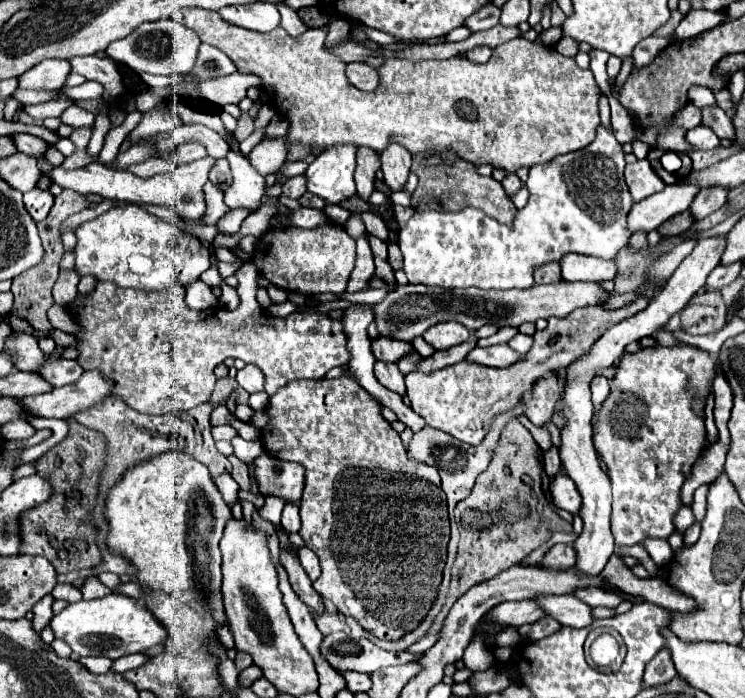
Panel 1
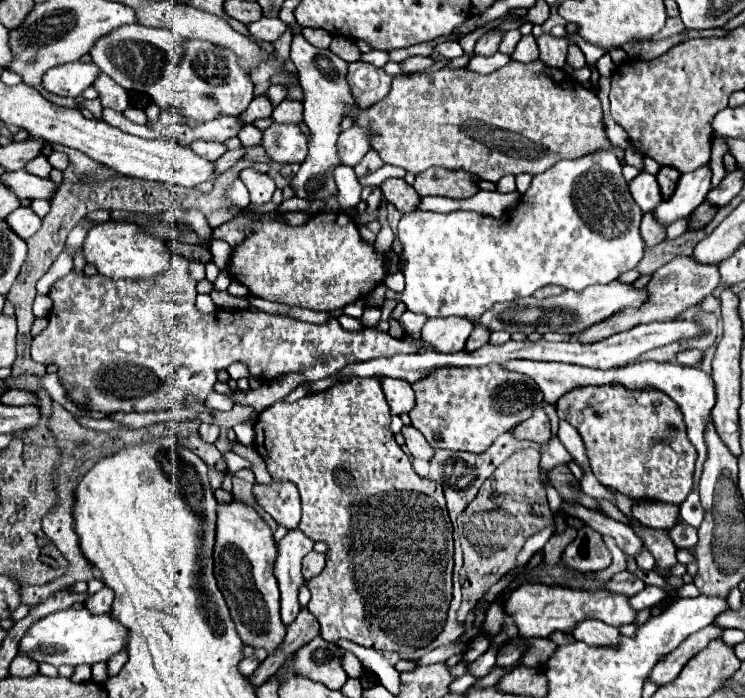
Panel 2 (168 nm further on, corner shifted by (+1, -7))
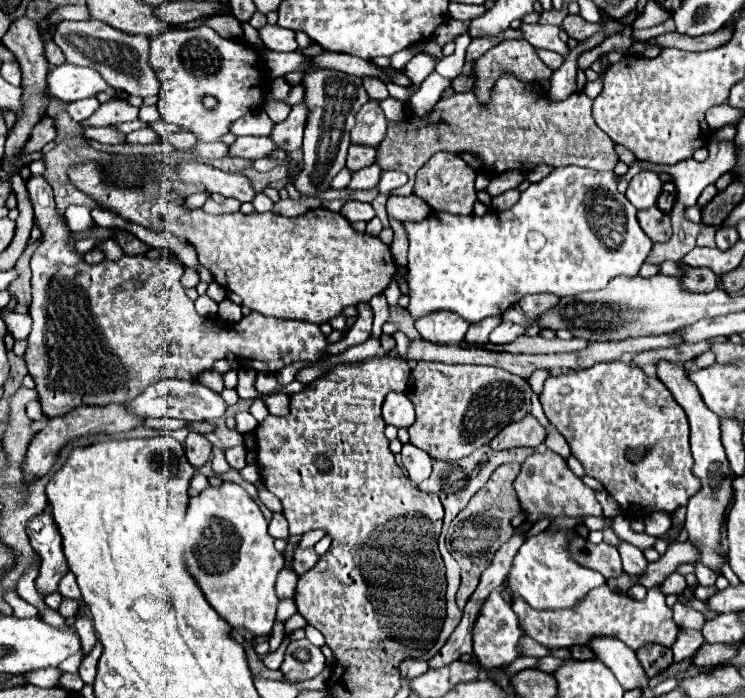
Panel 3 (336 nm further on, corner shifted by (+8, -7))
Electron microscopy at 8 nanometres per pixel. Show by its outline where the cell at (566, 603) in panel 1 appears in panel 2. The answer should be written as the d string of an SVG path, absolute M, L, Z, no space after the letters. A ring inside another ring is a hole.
M585 620L577 624L577 628L573 628L571 634L589 646L607 646L619 642L619 630L599 620Z

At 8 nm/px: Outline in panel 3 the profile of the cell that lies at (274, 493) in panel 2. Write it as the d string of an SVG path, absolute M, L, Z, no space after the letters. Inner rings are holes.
M274 514L274 518L272 518L268 530L270 530L270 536L272 536L272 538L282 538L282 540L286 540L286 538L290 536L290 534L288 534L288 524L286 524L284 514Z

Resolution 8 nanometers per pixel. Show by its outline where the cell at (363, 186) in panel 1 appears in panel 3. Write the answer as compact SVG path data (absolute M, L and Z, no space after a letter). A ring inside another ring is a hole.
M350 144L346 168L350 172L356 172L360 168L366 168L366 166L370 166L374 162L374 156L376 156L376 148L362 146L362 144Z

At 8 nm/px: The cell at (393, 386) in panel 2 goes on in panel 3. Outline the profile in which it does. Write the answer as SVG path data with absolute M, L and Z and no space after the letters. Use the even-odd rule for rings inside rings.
M390 392L382 404L382 418L386 424L392 424L396 428L410 428L414 424L414 406L406 398L406 394Z

